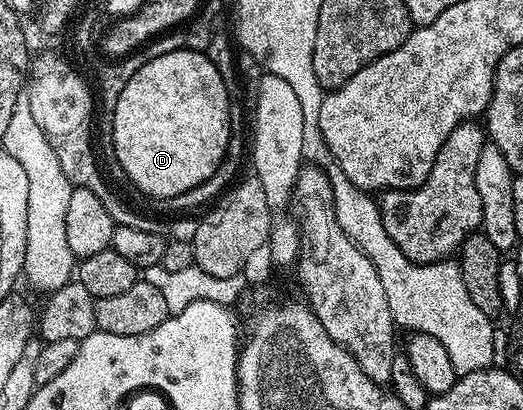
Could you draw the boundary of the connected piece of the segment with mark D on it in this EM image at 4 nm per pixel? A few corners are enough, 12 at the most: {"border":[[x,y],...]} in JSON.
{"border":[[205,52],[151,58],[115,102],[113,152],[161,202],[229,150]]}

